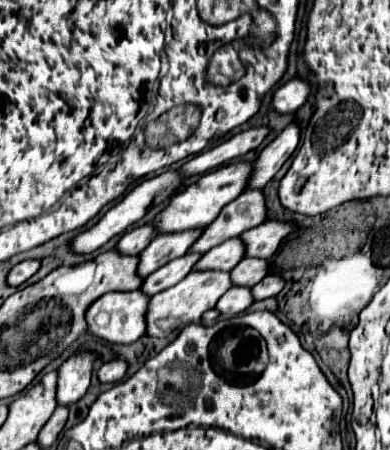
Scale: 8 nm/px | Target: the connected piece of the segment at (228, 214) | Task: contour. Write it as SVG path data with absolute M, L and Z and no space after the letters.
M246 190L240 198L230 202L220 218L204 228L202 236L194 242L190 252L206 254L220 242L240 236L242 232L260 226L266 220L266 196L264 190Z

